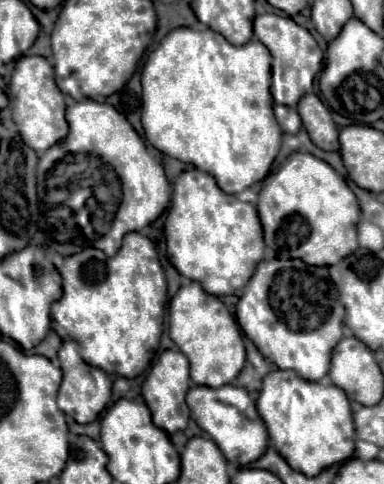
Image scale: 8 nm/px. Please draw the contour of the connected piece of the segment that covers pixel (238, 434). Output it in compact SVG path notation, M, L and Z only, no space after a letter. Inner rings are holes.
M192 386L186 396L186 404L190 406L192 418L198 422L202 430L206 430L212 440L218 444L222 454L228 462L236 464L250 464L256 462L268 448L268 432L264 420L256 412L256 402L242 386L222 386L222 388L208 388L208 386Z

